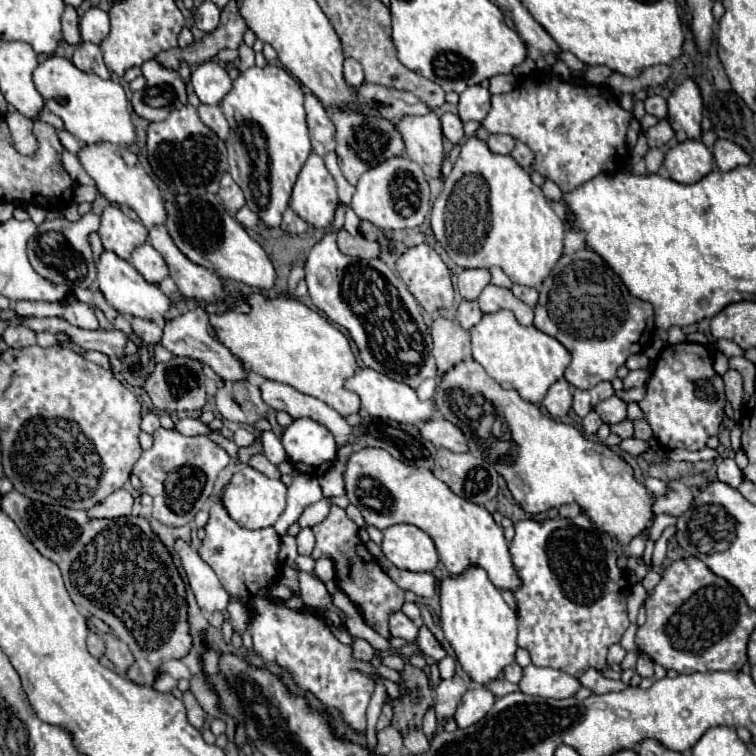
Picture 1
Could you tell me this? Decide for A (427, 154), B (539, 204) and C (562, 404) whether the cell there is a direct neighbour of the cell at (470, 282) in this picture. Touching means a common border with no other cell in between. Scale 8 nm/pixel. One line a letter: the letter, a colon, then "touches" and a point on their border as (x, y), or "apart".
A: apart
B: touches (476, 268)
C: apart

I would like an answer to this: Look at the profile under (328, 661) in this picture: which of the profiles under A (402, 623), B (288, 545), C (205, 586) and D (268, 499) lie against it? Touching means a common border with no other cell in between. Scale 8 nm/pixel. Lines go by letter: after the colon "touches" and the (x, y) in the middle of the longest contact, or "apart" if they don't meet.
A: apart
B: touches (279, 551)
C: touches (213, 572)
D: touches (237, 522)

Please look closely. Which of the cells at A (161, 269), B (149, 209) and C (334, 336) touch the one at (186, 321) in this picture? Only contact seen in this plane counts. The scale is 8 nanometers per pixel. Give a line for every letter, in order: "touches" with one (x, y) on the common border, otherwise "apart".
A: apart
B: apart
C: touches (234, 354)

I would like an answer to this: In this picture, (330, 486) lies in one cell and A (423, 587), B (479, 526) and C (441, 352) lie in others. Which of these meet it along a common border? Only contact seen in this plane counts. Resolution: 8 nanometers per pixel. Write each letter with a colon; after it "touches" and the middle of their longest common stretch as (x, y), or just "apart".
A: apart
B: touches (343, 476)
C: apart

